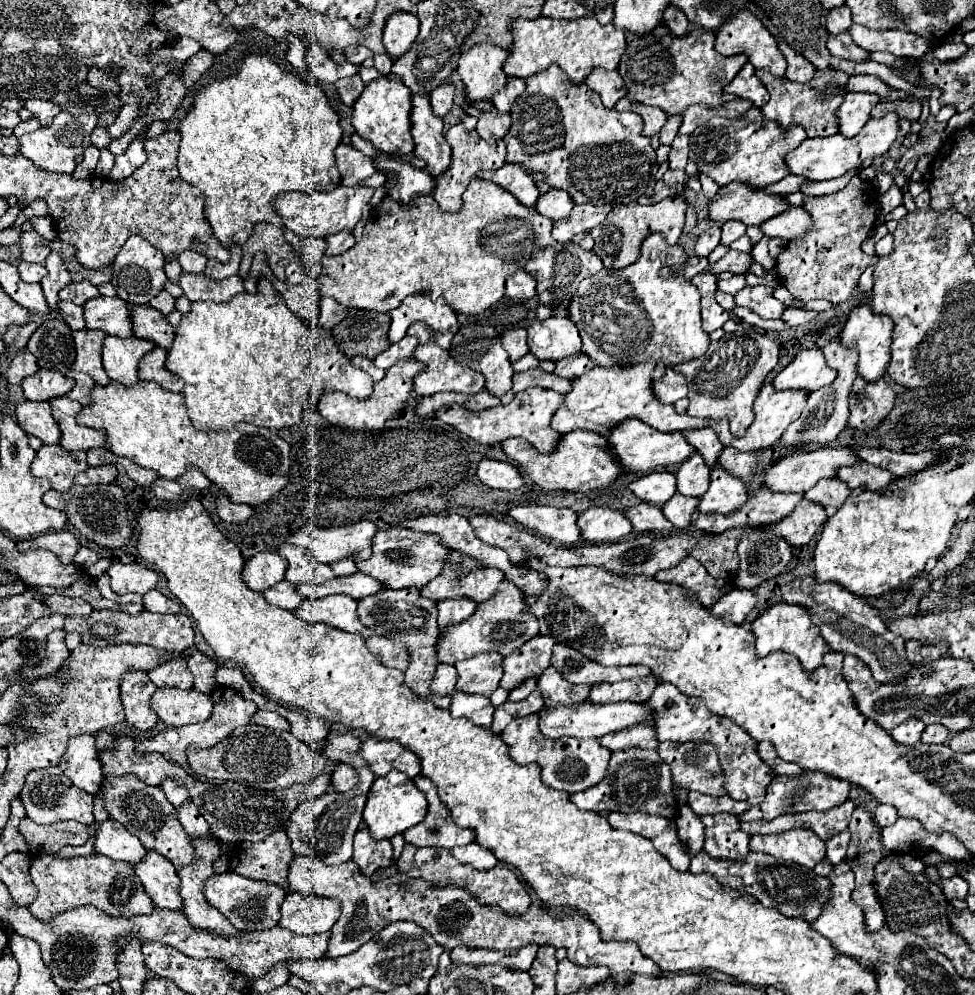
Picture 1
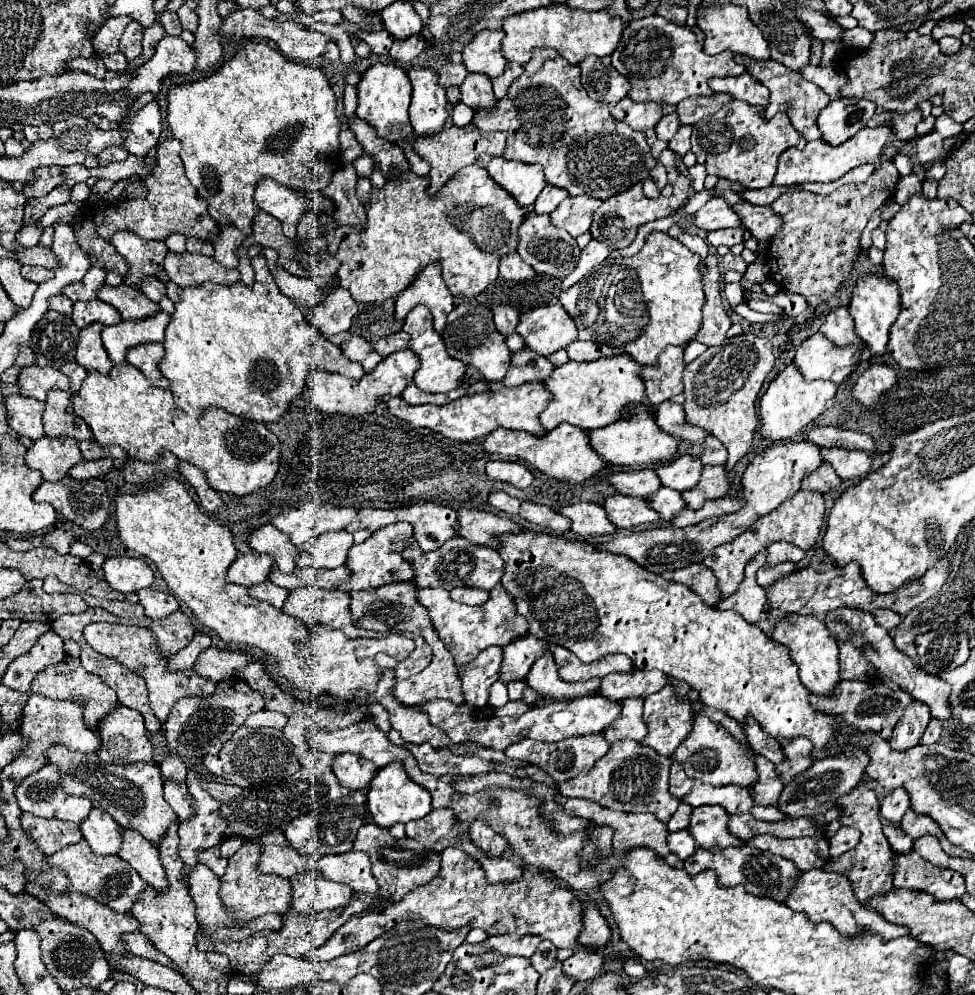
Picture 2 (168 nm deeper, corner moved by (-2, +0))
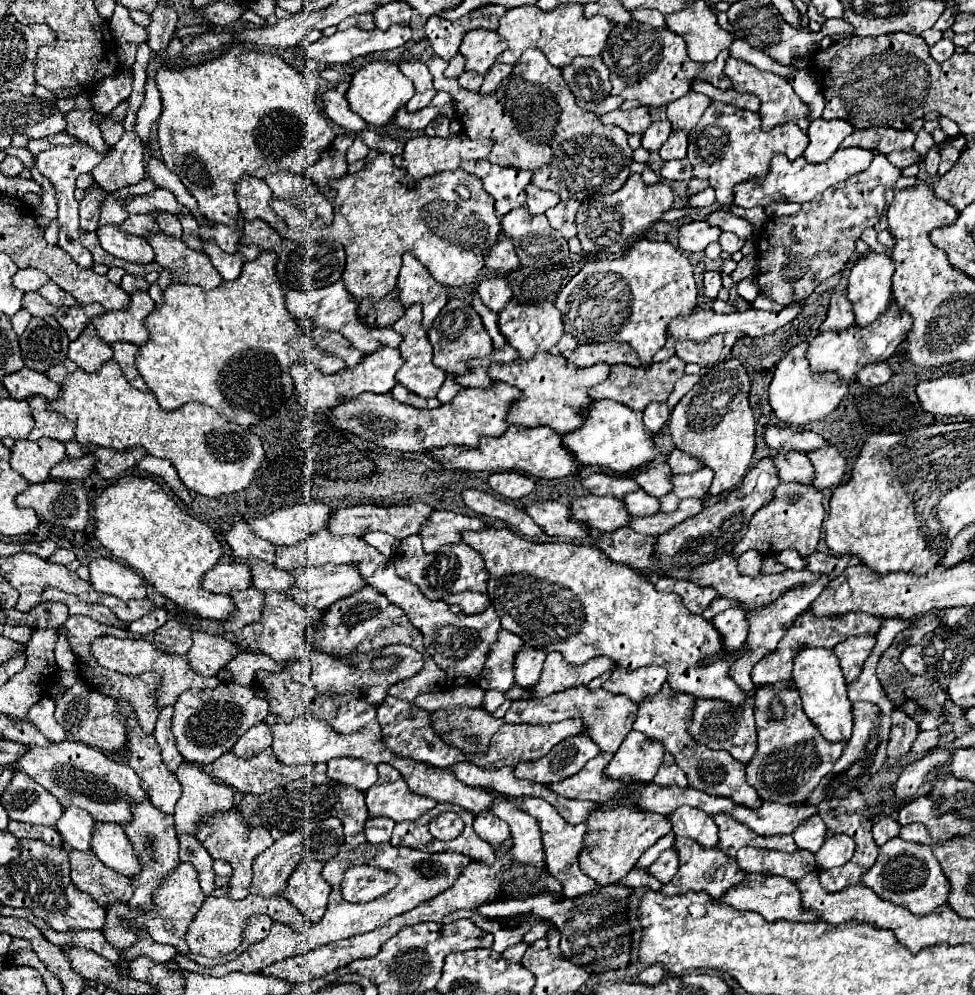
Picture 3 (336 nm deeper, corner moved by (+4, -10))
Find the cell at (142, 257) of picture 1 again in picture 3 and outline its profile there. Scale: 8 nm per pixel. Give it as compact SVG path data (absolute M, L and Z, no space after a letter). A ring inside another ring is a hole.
M117 225L99 227L97 235L99 235L99 241L101 241L101 247L107 253L111 253L113 257L125 259L129 263L141 263L141 265L151 263L155 259L155 253L145 239L123 233L123 231L119 231Z

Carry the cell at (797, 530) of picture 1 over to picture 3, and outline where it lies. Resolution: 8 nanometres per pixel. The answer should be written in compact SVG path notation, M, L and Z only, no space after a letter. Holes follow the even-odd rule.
M781 483L777 487L777 495L773 503L761 507L757 515L753 515L749 529L745 537L733 547L731 555L739 557L741 553L755 549L763 555L775 555L783 549L795 549L803 559L817 551L817 543L821 537L821 525L823 525L823 505L821 505L821 491L815 487L801 487L801 483Z

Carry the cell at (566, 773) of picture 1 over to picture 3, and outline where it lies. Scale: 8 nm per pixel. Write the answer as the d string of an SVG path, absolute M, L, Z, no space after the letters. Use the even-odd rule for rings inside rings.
M577 735L573 739L565 739L563 745L553 747L545 759L539 761L521 761L515 767L515 775L519 779L529 779L537 783L559 783L583 769L583 765L597 757L599 747L589 739L589 735Z

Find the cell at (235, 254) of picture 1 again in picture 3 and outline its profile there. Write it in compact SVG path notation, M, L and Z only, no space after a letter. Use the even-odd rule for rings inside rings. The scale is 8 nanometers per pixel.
M201 225L199 227L203 241L215 241L225 253L235 253L239 239L241 239L241 231L225 227L225 225Z

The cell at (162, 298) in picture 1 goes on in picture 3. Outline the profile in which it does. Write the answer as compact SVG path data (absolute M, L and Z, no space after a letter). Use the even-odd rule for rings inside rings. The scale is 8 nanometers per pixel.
M125 275L121 279L121 289L125 289L129 295L133 295L135 291L149 291L149 283L143 277L133 277L133 275Z

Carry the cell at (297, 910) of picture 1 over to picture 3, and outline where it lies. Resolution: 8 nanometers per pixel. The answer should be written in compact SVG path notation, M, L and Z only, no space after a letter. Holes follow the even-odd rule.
M315 857L303 859L291 877L287 879L285 897L311 921L315 923L327 909L327 897L331 893L331 885L321 877L323 863Z

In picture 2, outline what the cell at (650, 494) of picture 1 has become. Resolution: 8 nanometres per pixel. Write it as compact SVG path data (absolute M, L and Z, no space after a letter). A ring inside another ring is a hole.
M653 469L615 473L607 481L617 489L617 493L631 495L631 497L641 497L641 499L653 495L661 487L661 481L659 481L659 477Z

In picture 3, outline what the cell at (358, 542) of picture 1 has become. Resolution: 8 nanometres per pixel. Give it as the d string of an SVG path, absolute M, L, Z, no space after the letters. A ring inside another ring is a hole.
M297 503L273 511L267 517L251 519L249 527L277 547L293 547L313 533L329 527L331 507L321 503Z

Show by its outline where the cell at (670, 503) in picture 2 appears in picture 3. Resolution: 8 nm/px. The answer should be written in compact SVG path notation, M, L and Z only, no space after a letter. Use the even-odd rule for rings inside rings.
M643 489L633 491L633 495L625 495L625 507L629 507L633 517L649 517L659 513L659 499L647 495Z

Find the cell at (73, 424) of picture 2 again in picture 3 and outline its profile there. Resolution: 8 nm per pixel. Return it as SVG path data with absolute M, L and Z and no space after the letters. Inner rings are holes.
M33 397L29 399L33 419L35 419L35 429L31 431L29 439L37 441L41 437L53 437L61 443L73 441L75 439L75 423L63 419L59 413L47 409L47 399L43 397Z

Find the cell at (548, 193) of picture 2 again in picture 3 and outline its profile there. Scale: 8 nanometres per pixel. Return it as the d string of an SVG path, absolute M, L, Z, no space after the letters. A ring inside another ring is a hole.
M529 185L525 191L527 191L527 211L531 215L543 215L549 207L559 203L559 195L553 191L543 191L535 185Z

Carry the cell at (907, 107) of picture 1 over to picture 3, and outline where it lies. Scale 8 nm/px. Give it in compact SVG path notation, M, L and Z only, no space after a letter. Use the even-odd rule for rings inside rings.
M873 127L873 129L855 129L853 135L845 139L841 147L863 147L877 149L883 155L889 155L897 149L913 147L915 133L911 129L897 131L893 127Z

